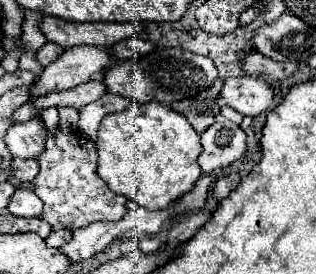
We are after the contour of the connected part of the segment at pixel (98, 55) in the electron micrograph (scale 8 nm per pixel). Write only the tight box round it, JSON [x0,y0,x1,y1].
[31,45,113,95]

